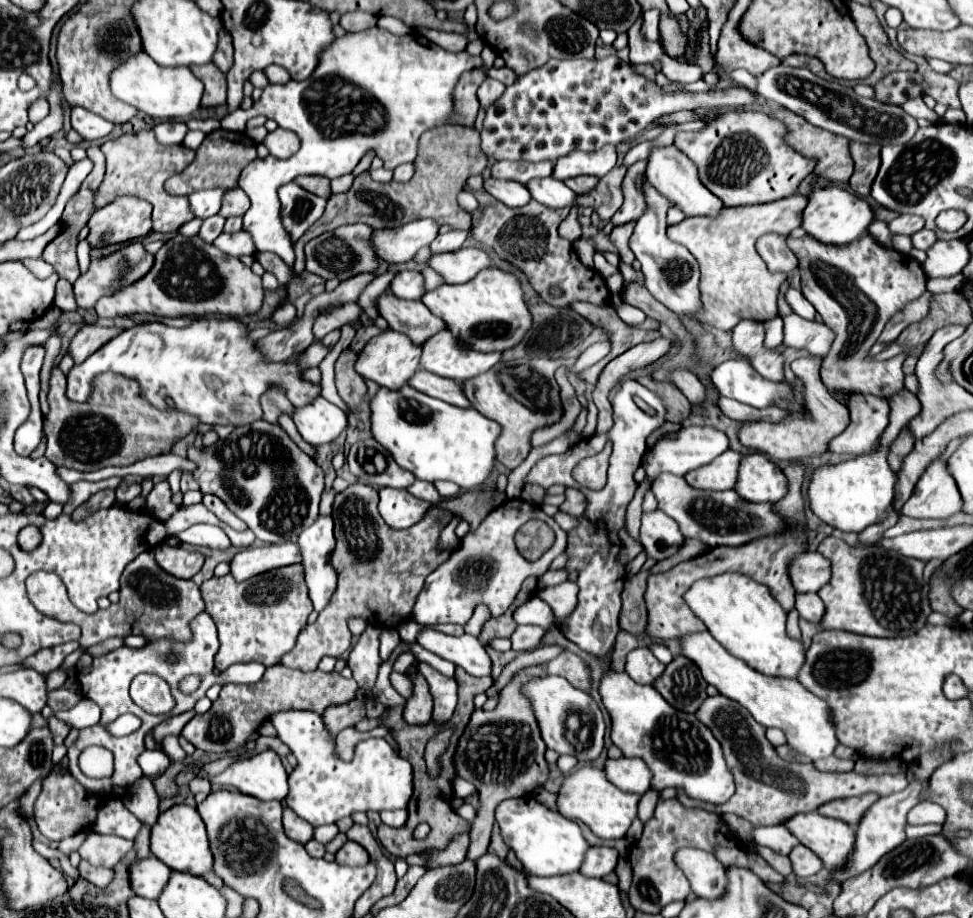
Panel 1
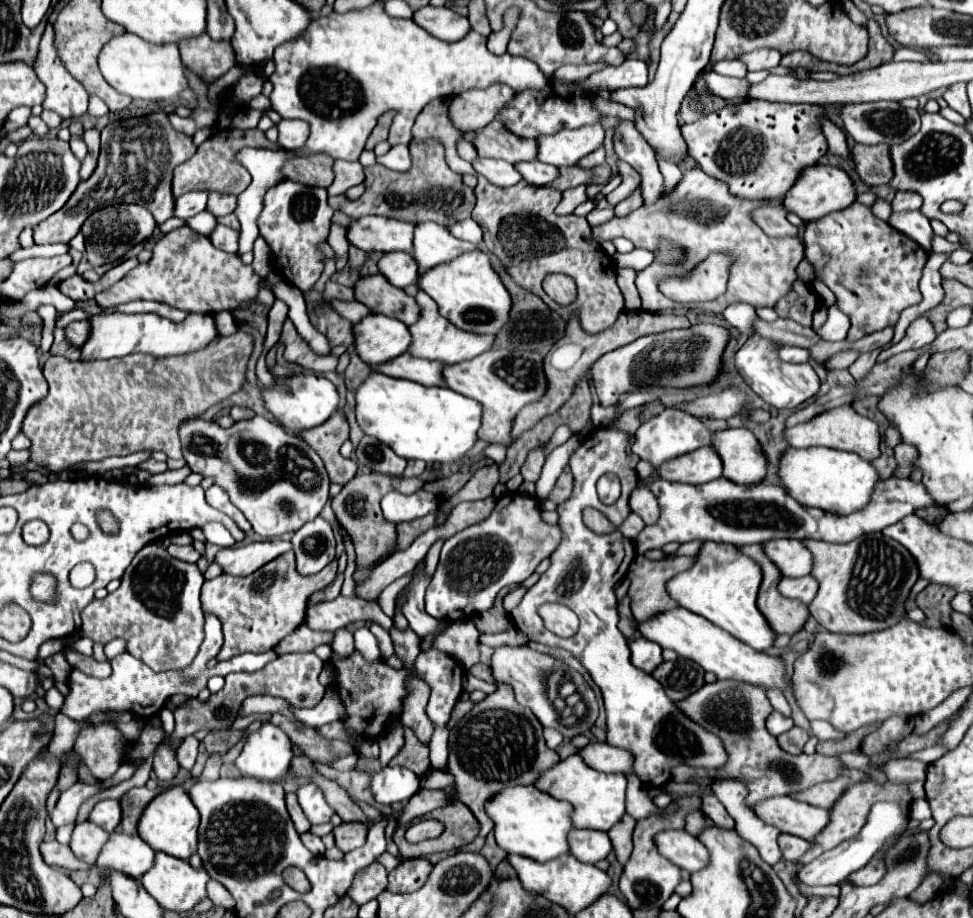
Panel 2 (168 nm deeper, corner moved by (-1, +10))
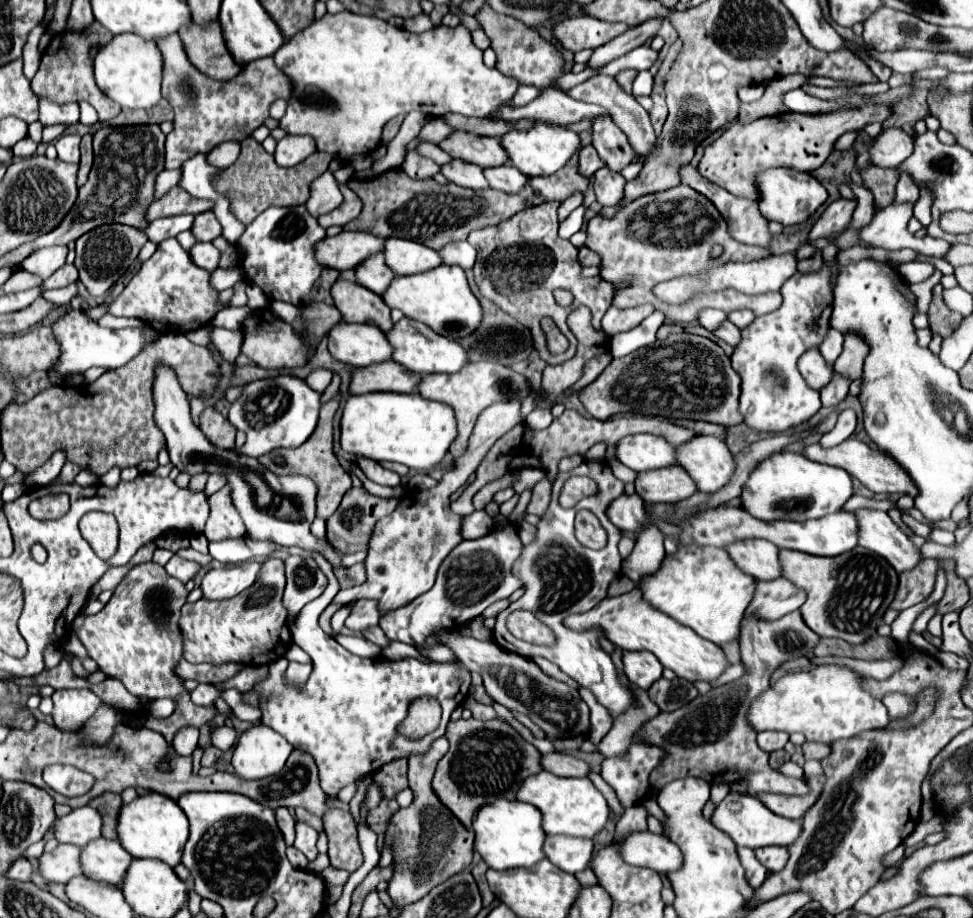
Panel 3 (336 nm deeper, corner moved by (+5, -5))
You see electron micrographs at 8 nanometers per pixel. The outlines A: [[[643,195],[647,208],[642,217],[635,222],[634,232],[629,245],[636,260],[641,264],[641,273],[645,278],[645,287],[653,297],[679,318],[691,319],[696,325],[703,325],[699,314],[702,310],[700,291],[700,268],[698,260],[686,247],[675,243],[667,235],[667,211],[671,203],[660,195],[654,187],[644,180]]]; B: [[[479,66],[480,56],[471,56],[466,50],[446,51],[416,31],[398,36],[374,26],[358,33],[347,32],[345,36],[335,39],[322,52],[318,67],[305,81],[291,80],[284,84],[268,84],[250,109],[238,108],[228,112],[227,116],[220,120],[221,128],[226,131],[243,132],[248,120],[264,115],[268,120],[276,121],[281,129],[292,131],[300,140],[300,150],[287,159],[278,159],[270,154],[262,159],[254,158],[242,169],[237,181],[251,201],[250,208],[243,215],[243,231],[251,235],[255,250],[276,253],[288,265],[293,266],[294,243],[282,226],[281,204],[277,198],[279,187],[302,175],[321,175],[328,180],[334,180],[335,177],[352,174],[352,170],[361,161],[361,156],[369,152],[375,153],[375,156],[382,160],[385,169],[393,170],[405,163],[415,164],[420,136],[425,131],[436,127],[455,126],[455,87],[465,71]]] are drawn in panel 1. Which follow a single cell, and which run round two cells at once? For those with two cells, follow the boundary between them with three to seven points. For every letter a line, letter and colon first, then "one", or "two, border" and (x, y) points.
A: one
B: one

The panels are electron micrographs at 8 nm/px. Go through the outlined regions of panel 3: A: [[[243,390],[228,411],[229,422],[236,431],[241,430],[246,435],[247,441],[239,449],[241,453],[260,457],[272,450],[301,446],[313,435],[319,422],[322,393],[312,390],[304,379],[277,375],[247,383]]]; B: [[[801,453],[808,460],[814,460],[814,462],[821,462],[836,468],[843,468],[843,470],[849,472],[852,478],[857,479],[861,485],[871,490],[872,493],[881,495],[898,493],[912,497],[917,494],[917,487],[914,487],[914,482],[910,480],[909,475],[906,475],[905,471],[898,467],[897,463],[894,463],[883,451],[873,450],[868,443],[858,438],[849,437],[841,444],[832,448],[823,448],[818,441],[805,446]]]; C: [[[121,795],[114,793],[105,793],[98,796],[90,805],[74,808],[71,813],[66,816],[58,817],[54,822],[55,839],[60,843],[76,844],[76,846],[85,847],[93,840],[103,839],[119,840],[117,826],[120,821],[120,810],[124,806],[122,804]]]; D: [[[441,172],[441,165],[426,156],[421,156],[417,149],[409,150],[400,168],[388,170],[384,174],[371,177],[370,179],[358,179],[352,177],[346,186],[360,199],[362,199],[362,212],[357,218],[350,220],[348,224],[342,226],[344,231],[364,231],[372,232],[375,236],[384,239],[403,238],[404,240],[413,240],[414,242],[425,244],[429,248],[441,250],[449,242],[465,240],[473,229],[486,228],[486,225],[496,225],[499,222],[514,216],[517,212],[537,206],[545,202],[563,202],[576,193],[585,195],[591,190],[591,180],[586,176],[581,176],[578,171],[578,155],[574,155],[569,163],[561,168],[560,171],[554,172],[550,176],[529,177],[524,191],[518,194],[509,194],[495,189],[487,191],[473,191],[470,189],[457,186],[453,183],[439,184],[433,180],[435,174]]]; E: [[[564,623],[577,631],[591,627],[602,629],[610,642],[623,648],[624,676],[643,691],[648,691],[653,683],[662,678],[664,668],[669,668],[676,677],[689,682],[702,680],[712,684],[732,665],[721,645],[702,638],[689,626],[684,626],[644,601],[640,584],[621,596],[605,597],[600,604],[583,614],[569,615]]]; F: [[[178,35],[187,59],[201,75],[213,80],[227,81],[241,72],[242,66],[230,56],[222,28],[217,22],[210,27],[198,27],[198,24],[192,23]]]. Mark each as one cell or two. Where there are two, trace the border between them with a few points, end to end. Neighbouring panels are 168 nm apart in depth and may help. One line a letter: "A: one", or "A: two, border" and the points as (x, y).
A: one
B: one
C: two, border (89, 805), (94, 807), (102, 818), (102, 836)
D: two, border (400, 168), (413, 178), (432, 178)
E: two, border (623, 651), (650, 651), (664, 667)
F: one

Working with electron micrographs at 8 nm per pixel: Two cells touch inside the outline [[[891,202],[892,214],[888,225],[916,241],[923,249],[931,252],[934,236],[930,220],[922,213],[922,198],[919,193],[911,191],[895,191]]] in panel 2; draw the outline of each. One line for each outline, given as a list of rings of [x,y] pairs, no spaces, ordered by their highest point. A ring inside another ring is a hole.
[[[895,191],[891,202],[892,212],[922,208],[922,198],[919,193],[911,191]]]
[[[922,208],[914,210],[904,210],[892,212],[888,225],[899,231],[903,236],[907,236],[916,241],[923,249],[931,252],[931,243],[934,236],[930,220],[922,213]]]

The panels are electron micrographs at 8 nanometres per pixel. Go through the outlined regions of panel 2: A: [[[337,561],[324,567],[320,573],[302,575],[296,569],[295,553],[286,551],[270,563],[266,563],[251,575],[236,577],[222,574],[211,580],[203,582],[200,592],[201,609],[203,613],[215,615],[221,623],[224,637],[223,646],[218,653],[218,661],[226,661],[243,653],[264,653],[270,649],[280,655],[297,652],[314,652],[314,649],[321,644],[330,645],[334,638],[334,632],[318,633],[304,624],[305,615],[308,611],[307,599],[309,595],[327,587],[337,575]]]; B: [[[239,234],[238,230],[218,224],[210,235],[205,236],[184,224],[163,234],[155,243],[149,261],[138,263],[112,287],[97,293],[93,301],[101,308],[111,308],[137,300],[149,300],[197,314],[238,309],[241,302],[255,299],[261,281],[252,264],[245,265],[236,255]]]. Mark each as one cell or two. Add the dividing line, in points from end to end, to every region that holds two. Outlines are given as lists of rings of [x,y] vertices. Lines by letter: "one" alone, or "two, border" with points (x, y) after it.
A: two, border (303, 624), (287, 634), (274, 648)
B: two, border (208, 235), (210, 241), (217, 248), (235, 254)

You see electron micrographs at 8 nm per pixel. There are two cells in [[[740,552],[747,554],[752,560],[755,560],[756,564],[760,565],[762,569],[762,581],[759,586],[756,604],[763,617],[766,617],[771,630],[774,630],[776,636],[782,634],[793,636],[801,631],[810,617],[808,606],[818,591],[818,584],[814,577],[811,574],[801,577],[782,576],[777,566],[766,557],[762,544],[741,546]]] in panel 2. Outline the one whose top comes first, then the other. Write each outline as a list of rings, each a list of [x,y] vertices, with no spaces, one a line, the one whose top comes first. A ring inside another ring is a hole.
[[[762,544],[741,546],[740,552],[747,554],[762,569],[762,581],[756,599],[756,604],[763,617],[766,617],[775,635],[795,635],[801,631],[809,620],[810,612],[803,601],[781,595],[778,590],[781,572],[763,552]]]
[[[811,574],[801,577],[781,576],[778,590],[781,595],[803,601],[805,606],[809,606],[818,591],[818,584]]]

